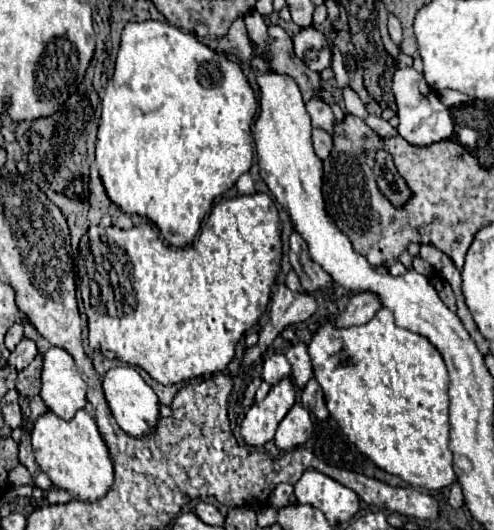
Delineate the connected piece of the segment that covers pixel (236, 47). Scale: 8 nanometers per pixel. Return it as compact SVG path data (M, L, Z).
M236 20L230 26L228 34L218 40L218 50L238 58L242 64L248 64L248 60L252 56L252 44L248 40L248 32L244 28L244 20Z

